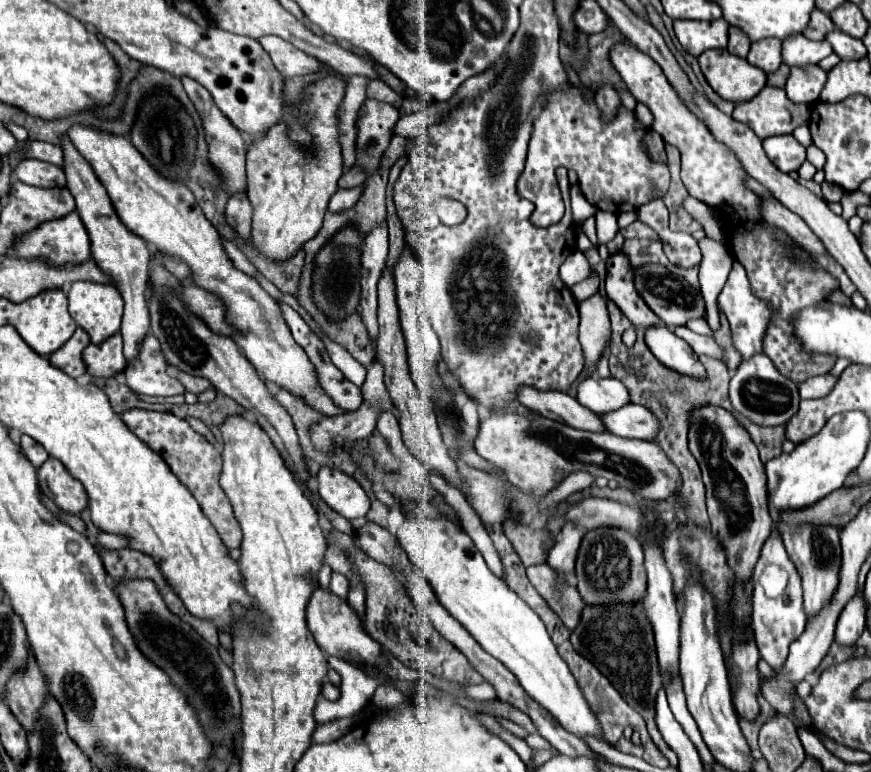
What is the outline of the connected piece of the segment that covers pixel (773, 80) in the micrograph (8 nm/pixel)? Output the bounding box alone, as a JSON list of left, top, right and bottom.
[768,64,790,88]

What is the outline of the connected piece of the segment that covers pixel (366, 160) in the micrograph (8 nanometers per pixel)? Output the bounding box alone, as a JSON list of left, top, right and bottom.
[356,100,400,172]

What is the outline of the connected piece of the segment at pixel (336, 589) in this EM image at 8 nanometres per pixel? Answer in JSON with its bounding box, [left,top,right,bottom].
[330,572,350,598]

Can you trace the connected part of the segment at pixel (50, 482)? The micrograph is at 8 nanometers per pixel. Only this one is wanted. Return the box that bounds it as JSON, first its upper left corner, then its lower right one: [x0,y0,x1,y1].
[38,458,88,514]

